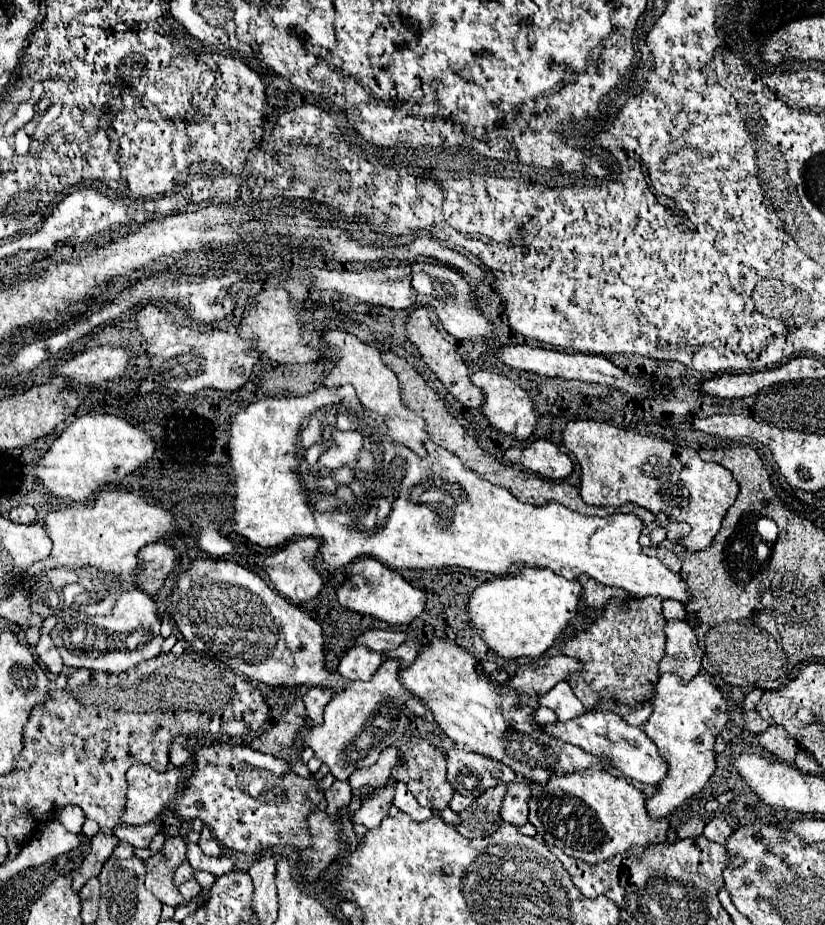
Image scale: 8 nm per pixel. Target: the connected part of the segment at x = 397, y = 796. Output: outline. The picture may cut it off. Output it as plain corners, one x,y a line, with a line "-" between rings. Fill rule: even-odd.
396,782
396,784
394,784
392,804
394,804
400,812
404,812
404,814
408,814
410,818
420,820
420,822
424,822
424,820
428,820
428,816
432,816
432,810
420,806
418,800
412,796
412,792
406,788
404,782

